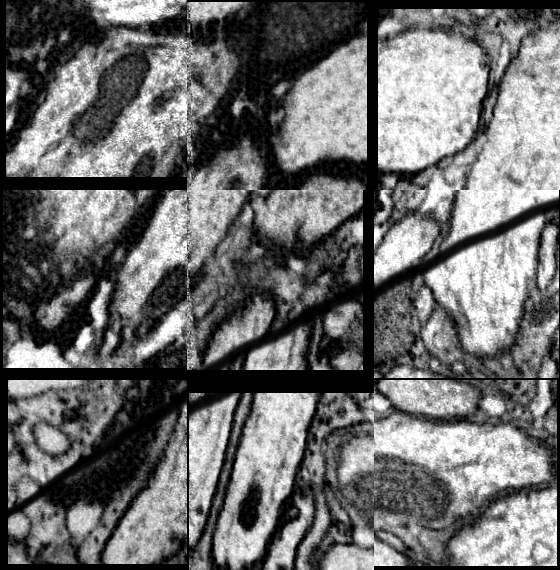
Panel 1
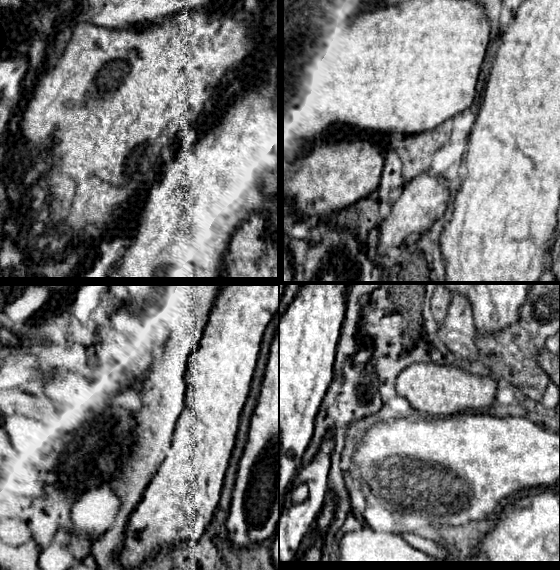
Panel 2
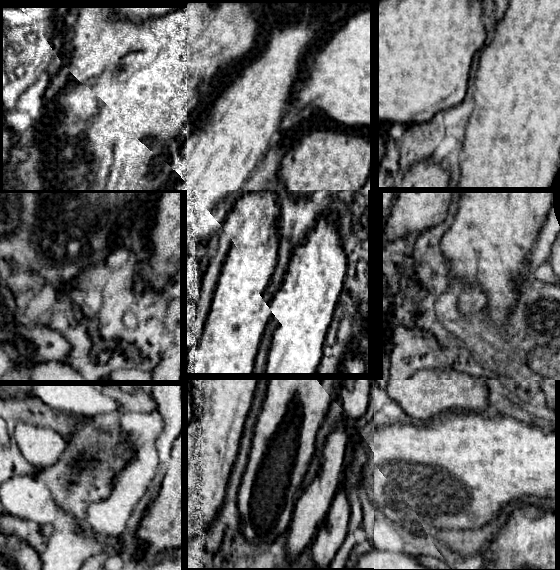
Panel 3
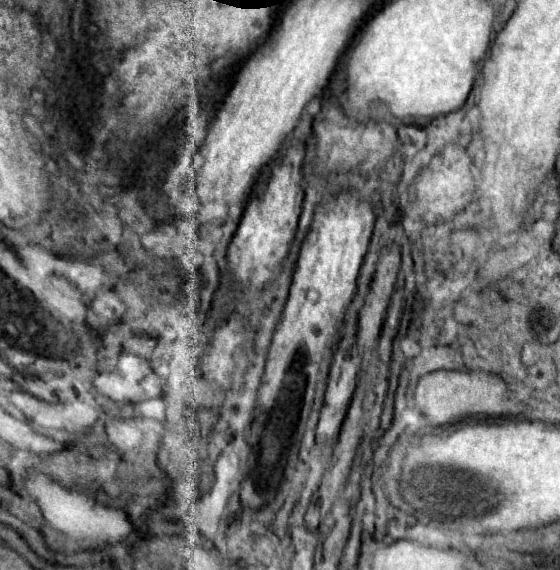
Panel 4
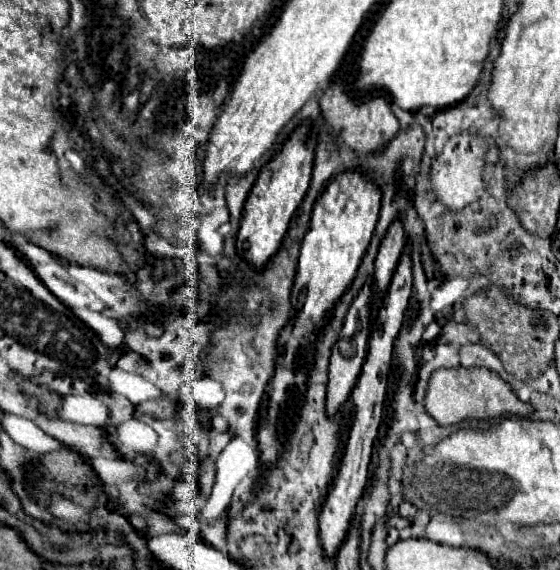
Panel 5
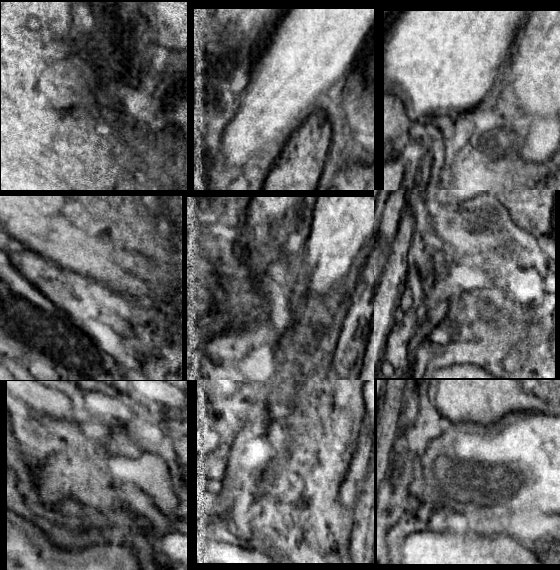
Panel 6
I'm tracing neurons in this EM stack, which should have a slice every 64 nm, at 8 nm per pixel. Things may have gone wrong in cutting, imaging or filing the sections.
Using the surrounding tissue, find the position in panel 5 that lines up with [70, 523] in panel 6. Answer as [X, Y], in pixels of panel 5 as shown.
[64, 523]

